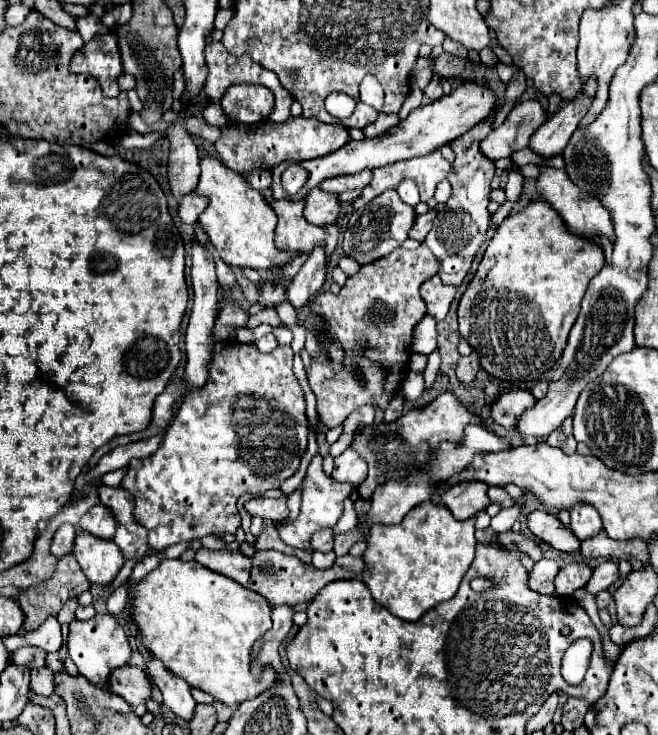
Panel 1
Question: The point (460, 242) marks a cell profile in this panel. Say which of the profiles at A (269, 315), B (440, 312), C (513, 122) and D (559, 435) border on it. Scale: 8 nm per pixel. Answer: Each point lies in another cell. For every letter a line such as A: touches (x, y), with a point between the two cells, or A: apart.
A: apart
B: touches (445, 283)
C: touches (482, 150)
D: apart

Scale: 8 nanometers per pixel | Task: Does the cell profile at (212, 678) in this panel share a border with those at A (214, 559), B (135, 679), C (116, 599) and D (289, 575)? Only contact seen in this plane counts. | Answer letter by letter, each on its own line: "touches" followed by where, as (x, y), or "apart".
A: touches (219, 573)
B: apart
C: touches (128, 596)
D: touches (260, 595)

